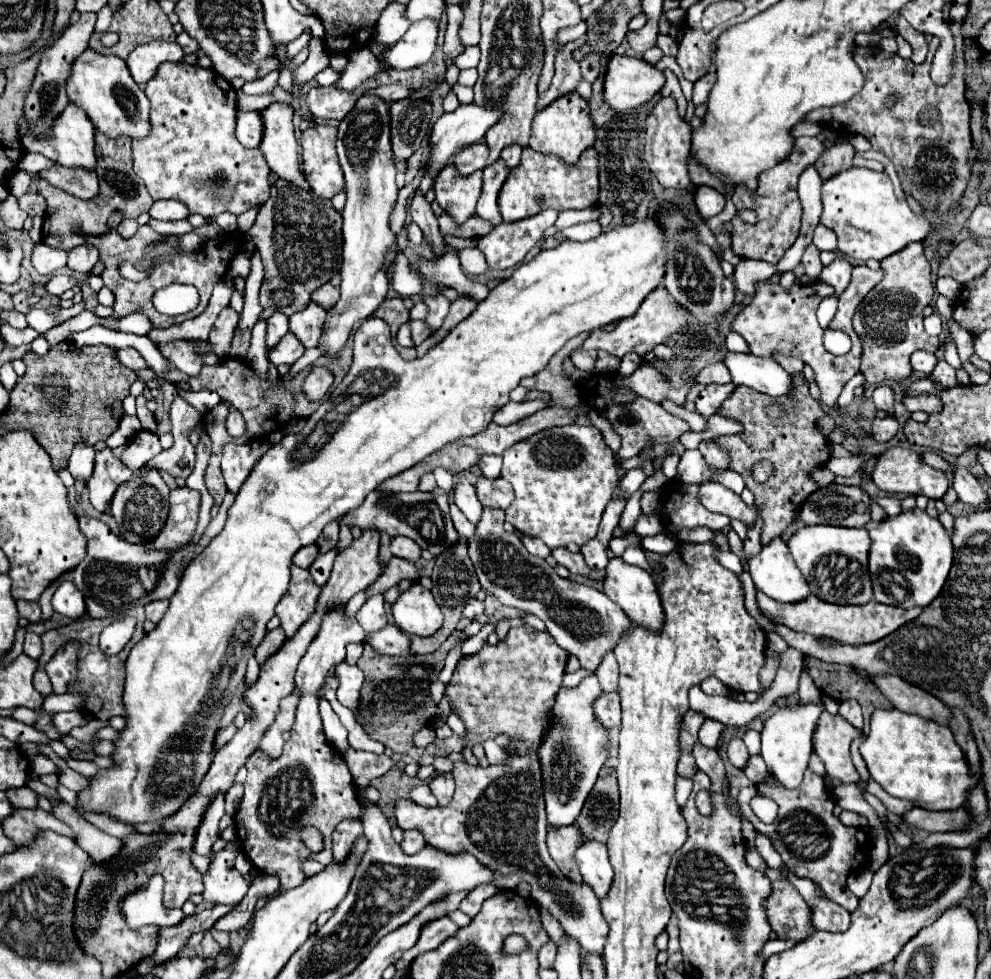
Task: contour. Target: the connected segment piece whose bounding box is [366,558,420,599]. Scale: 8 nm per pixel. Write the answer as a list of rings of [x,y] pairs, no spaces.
[[[392,558],[392,560],[388,562],[386,570],[380,574],[380,578],[378,578],[372,586],[366,588],[367,599],[376,594],[383,594],[386,590],[392,588],[392,586],[396,586],[400,580],[404,580],[404,578],[418,582],[418,580],[420,580],[420,574],[418,574],[416,566],[410,564],[408,560]]]

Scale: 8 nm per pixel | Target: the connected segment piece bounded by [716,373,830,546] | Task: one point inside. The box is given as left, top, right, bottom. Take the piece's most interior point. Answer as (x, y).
(791, 443)

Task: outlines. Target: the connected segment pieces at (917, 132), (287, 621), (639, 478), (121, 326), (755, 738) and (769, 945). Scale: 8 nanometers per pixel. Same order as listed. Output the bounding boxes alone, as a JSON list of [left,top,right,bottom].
[[806,22,972,214],[276,566,320,638],[620,468,646,498],[98,314,152,336],[742,730,760,755],[762,938,796,958]]

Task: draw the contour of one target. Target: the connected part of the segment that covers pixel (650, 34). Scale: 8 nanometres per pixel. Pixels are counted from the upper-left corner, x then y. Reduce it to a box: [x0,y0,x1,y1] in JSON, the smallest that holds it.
[626,12,660,54]

